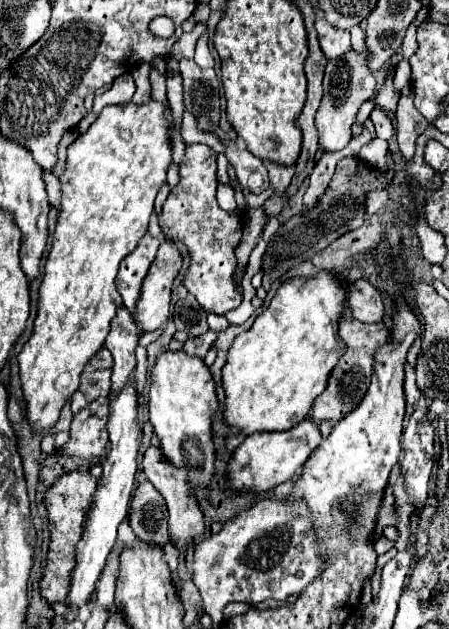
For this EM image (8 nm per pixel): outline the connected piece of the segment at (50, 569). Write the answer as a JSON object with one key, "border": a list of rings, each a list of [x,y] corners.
{"border":[[[68,471],[64,473],[44,495],[44,505],[48,511],[50,521],[50,547],[48,547],[48,559],[44,563],[44,575],[40,579],[40,595],[52,605],[52,603],[66,603],[68,597],[68,585],[70,585],[70,573],[74,569],[76,557],[76,543],[82,537],[84,531],[84,519],[88,515],[88,507],[92,503],[92,493],[96,491],[98,479],[92,477],[88,471]]]}

